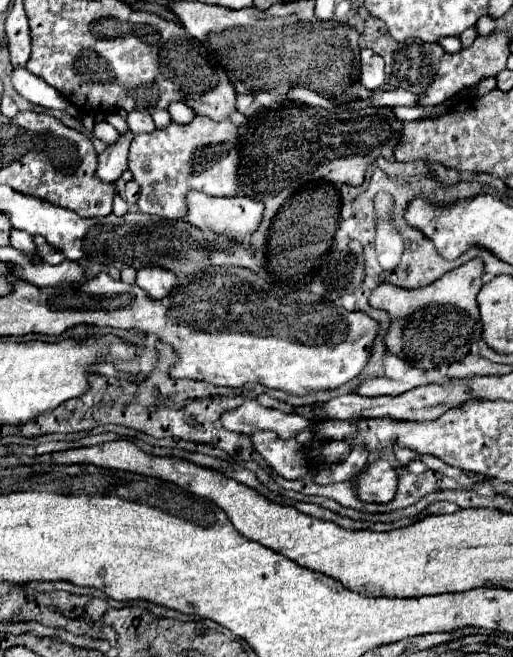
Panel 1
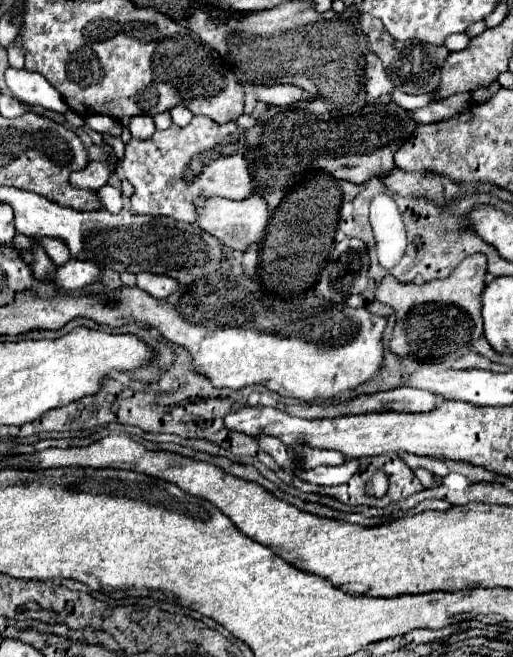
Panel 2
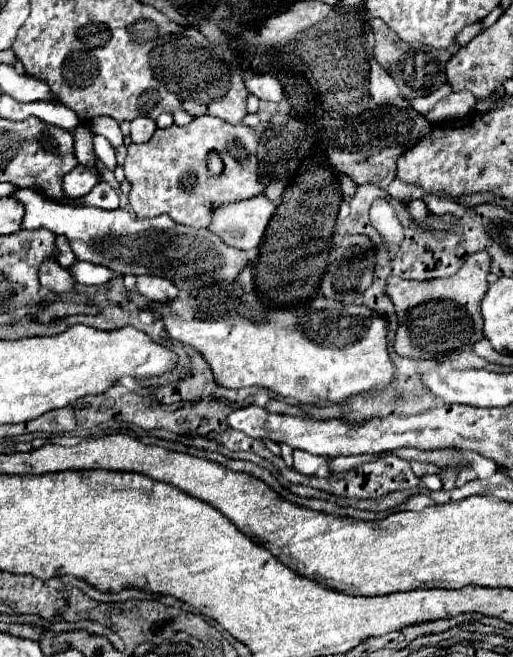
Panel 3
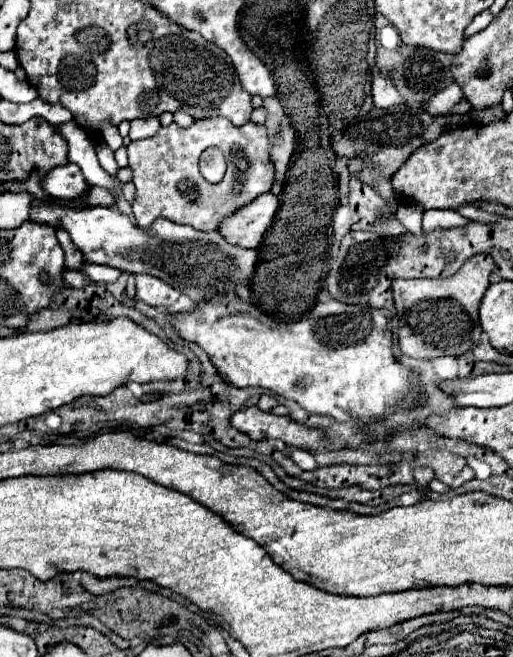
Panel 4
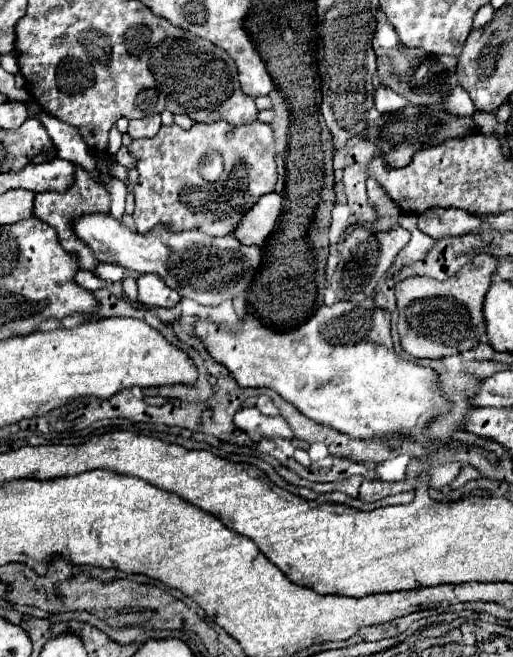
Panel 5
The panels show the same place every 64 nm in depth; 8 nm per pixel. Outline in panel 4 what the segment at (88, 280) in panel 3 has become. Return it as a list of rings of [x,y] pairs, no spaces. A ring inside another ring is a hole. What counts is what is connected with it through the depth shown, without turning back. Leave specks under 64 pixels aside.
[[[82,264],[80,272],[90,278],[96,284],[106,284],[106,282],[116,282],[122,272],[116,272],[116,268],[108,266],[96,266],[96,264]]]

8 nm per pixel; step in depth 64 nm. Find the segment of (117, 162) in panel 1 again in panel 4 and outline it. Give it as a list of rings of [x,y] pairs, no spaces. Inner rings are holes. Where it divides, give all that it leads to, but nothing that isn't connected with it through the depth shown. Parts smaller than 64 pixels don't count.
[[[66,164],[54,168],[52,172],[46,174],[44,180],[40,180],[40,184],[50,196],[68,198],[68,200],[80,198],[90,186],[78,164]]]

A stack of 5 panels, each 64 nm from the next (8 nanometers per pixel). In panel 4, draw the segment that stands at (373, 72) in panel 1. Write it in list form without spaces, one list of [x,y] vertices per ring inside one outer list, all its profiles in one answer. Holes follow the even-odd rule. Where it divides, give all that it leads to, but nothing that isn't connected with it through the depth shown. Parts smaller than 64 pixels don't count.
[[[374,72],[372,76],[372,98],[374,98],[374,106],[378,108],[390,108],[402,102],[402,96],[394,88],[392,80],[382,72]]]

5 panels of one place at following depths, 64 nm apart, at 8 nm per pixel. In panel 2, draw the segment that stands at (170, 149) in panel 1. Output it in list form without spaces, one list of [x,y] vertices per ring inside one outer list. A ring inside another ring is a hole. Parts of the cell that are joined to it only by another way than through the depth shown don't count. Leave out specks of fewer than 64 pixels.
[[[194,116],[192,122],[182,128],[172,124],[168,130],[156,130],[148,140],[132,138],[126,144],[122,168],[136,188],[130,198],[136,214],[168,216],[194,224],[196,212],[192,198],[222,196],[242,200],[252,194],[244,130],[234,122],[218,124],[206,116]]]

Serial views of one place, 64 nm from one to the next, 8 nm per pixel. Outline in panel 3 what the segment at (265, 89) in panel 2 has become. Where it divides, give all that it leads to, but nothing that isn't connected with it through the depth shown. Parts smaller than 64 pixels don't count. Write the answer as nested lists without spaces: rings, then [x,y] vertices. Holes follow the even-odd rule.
[[[246,70],[244,84],[246,84],[248,92],[258,96],[260,100],[268,100],[268,102],[282,102],[284,100],[284,86],[276,78],[272,78],[270,74],[258,76],[252,70]]]

